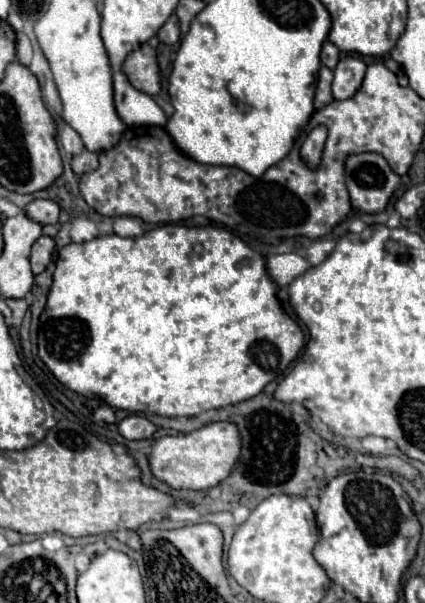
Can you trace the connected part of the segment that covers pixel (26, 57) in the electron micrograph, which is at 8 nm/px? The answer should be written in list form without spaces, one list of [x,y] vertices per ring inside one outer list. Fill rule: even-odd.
[[[24,31],[16,33],[16,59],[22,65],[30,65],[30,59],[32,59],[32,45]]]

